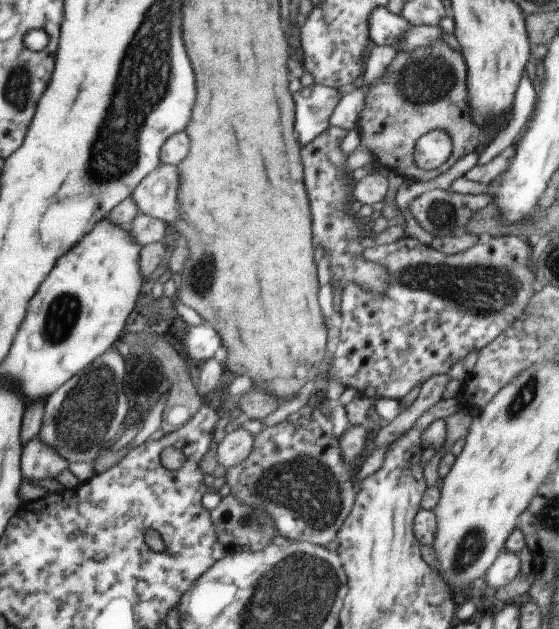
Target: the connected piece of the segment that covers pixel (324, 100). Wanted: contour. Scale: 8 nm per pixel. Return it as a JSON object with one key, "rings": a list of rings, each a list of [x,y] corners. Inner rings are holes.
{"rings":[[[322,84],[296,92],[296,136],[300,136],[300,144],[312,142],[330,126],[330,116],[338,102],[338,90]]]}

